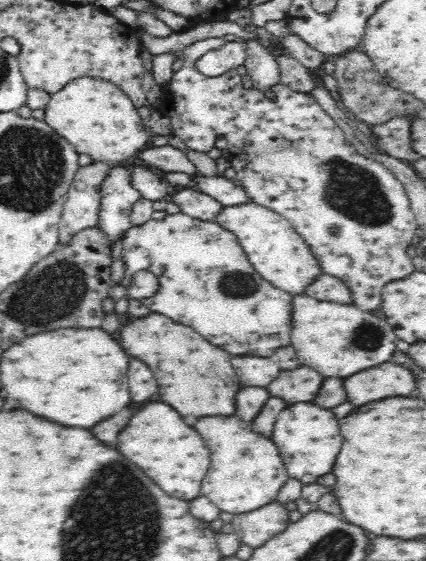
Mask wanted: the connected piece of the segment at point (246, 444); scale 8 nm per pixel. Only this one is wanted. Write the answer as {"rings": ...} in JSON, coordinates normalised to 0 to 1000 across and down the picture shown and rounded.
{"rings":[[[498,742],[465,749],[455,759],[484,784],[498,824],[474,859],[474,881],[521,913],[563,918],[615,906],[648,891],[657,870],[681,852],[648,791],[587,766],[554,742]]]}

